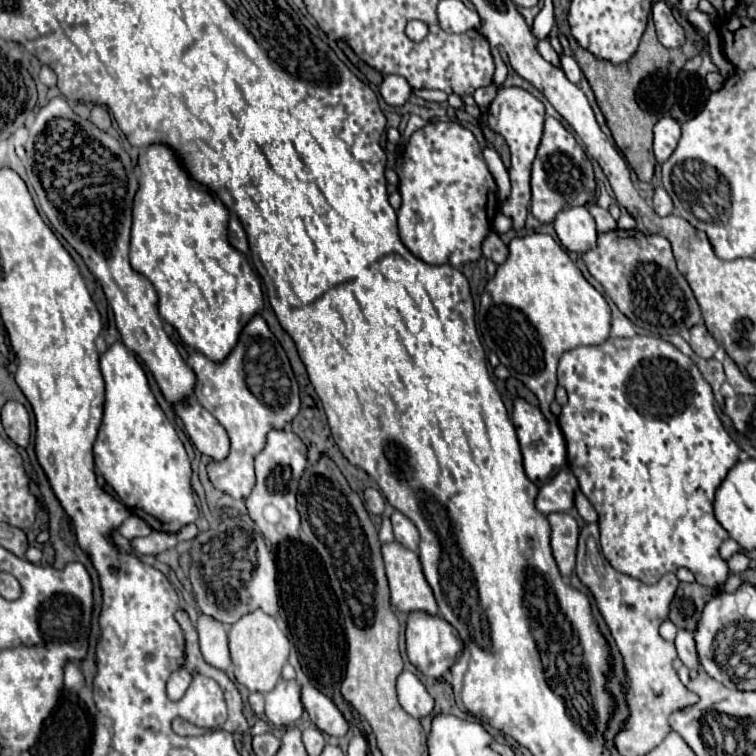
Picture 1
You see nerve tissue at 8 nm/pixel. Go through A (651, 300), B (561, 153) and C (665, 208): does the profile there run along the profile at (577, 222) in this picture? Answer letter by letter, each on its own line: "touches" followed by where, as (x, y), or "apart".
A: touches (593, 247)
B: touches (567, 209)
C: apart

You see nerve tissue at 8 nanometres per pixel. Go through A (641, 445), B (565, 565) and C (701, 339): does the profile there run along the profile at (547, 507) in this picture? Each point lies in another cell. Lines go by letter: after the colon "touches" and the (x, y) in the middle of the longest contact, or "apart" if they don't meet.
A: touches (574, 476)
B: touches (557, 512)
C: apart

